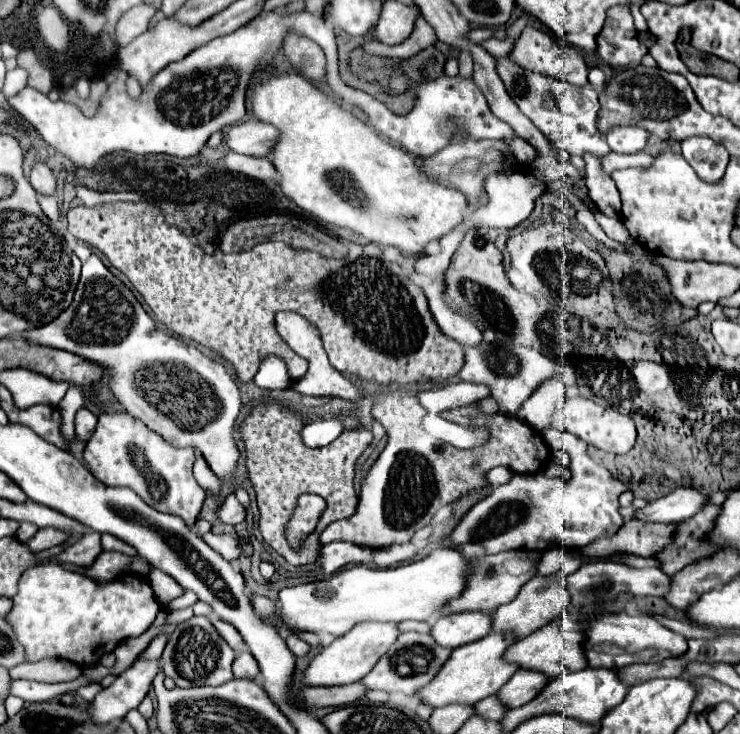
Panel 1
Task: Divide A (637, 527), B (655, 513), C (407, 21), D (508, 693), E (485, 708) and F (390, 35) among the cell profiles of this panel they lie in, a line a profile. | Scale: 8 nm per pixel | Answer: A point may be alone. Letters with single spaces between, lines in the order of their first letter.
A
B
C F
D
E

